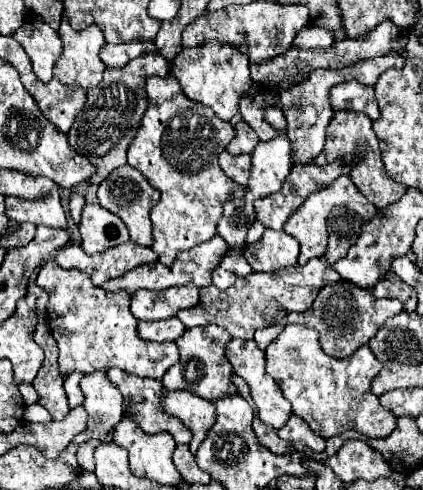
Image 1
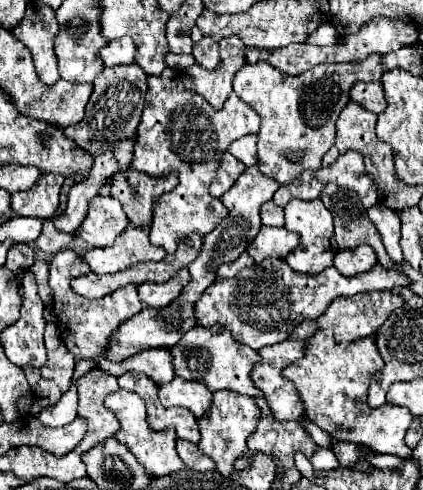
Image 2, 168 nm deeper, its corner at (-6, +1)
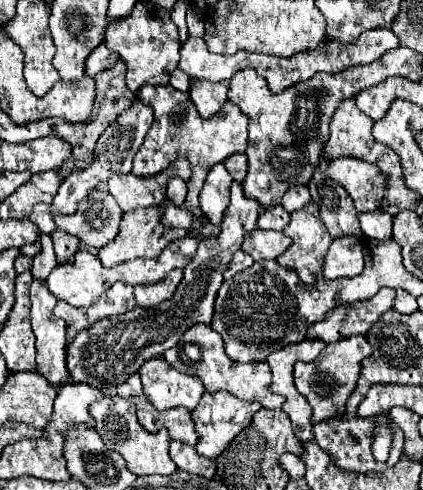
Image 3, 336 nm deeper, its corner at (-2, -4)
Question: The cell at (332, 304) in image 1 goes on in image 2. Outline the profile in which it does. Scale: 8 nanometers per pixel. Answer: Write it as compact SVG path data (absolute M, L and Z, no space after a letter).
M363 292L363 294L355 294L355 296L339 296L335 298L329 308L325 310L325 314L321 314L315 320L303 320L289 338L307 338L307 334L311 334L309 330L317 330L317 328L331 328L333 336L337 342L353 342L359 338L367 338L373 336L377 332L377 328L387 320L387 316L401 308L405 302L399 294L391 294L391 292Z

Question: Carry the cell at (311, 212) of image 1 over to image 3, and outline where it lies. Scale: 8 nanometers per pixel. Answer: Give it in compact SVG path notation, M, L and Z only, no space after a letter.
M311 201L311 203L307 203L303 209L293 211L293 213L291 213L291 223L283 229L283 233L285 233L287 237L291 237L293 245L291 245L283 255L279 255L277 263L283 265L283 267L287 267L287 269L293 269L293 271L299 275L299 279L301 279L303 283L307 283L307 285L311 285L311 283L315 283L317 279L321 279L321 277L323 277L321 263L323 263L323 257L325 257L325 253L327 253L327 249L329 249L333 238L327 233L323 221L319 219L317 205Z

